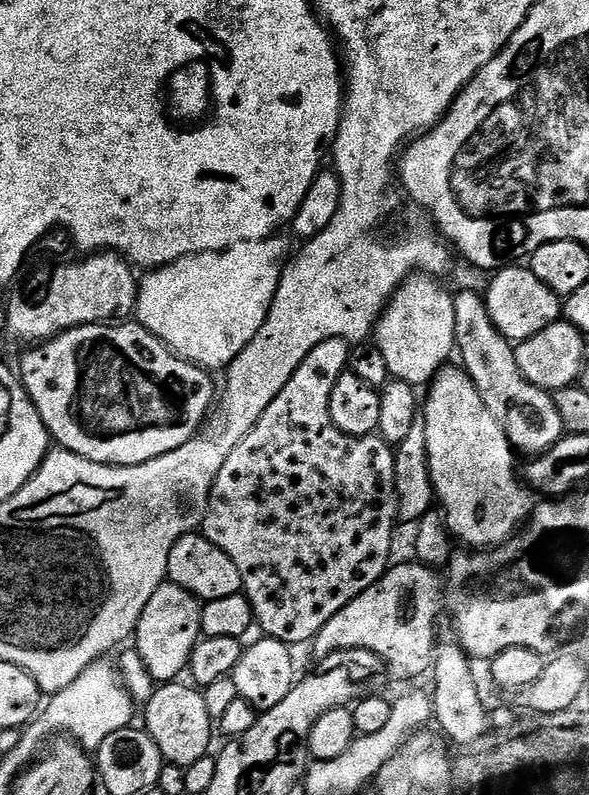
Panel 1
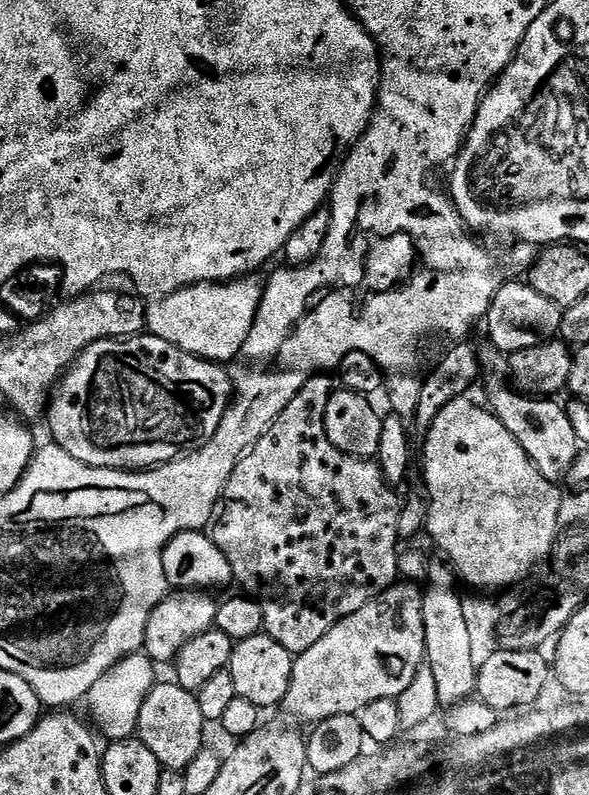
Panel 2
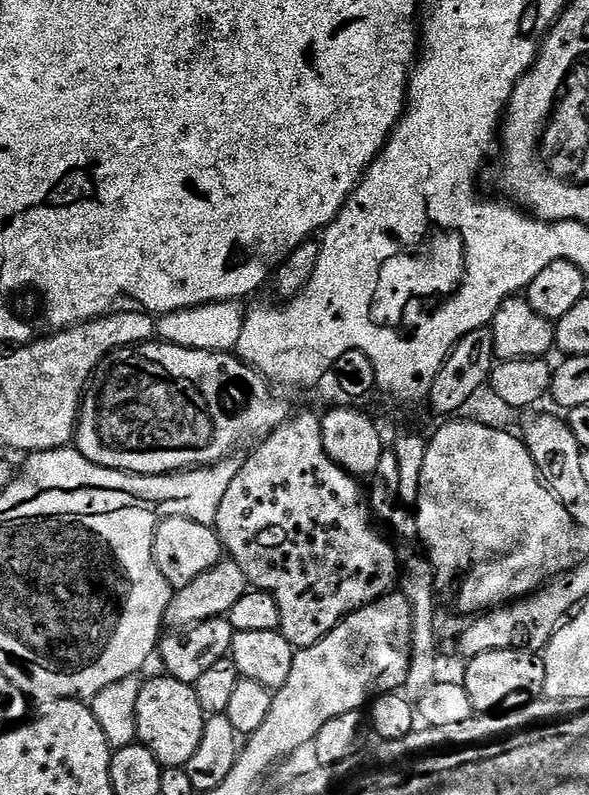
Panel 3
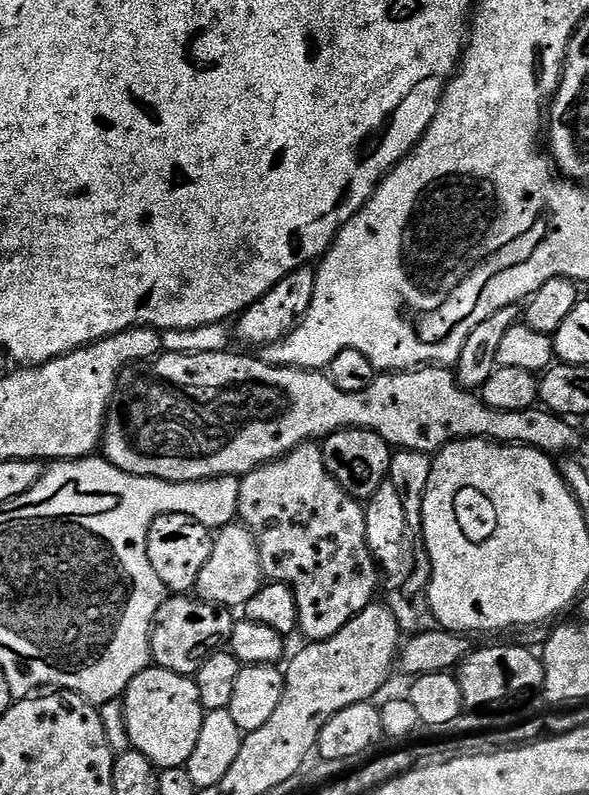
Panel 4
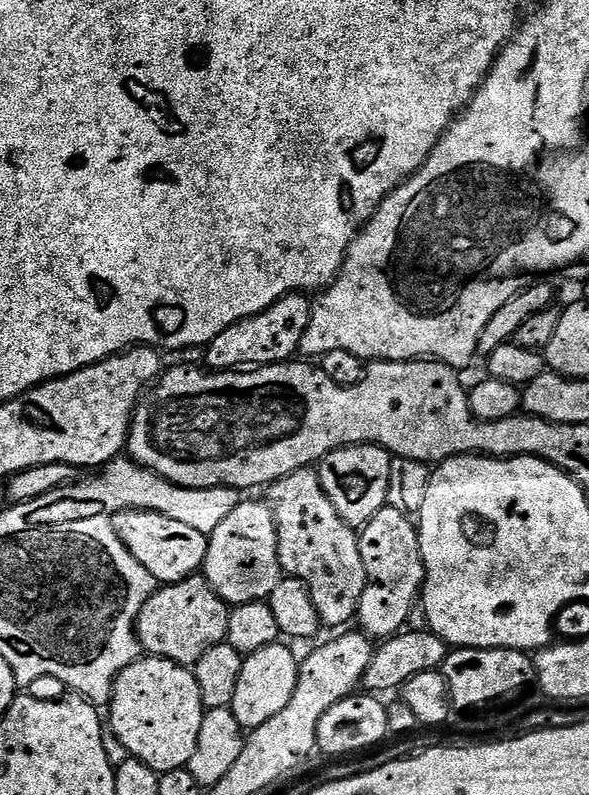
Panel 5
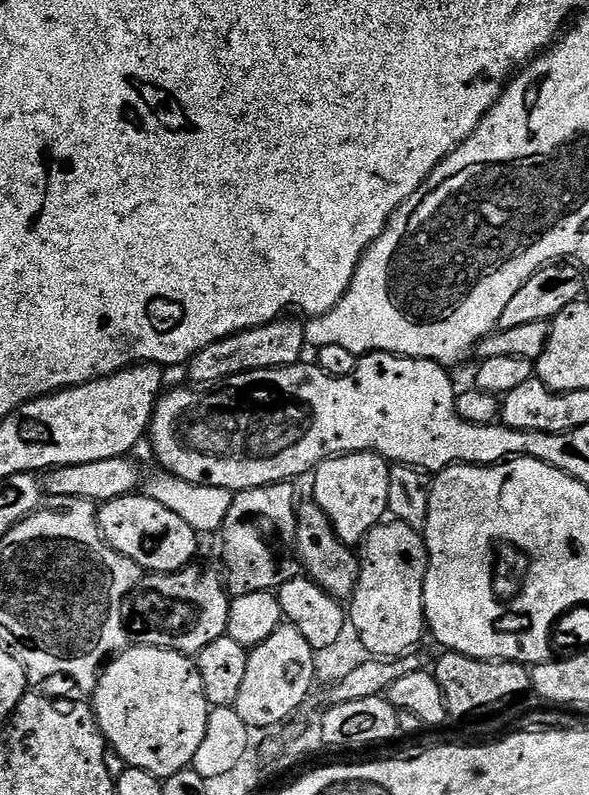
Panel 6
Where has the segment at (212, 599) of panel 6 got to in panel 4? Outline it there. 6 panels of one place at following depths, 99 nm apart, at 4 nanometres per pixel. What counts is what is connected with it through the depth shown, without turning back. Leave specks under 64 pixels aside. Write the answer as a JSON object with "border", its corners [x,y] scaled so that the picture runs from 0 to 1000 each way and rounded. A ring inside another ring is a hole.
{"border":[[[319,747],[287,748],[258,779],[258,835],[295,848],[331,852],[353,824],[379,816],[392,806],[396,784],[396,771],[385,765],[353,760]]]}

